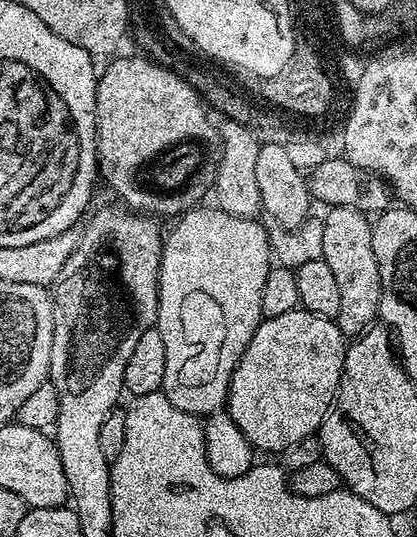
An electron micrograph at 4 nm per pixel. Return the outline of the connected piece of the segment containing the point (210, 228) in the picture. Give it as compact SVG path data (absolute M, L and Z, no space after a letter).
M211 207L204 211L192 209L178 216L176 223L179 224L163 240L157 320L159 332L165 341L165 377L161 390L177 409L200 417L211 415L203 423L207 460L218 475L232 479L253 466L253 448L245 433L237 429L226 413L220 412L227 406L227 390L233 369L237 361L241 361L245 345L253 341L253 333L263 319L261 289L273 265L273 243L269 231L267 235L259 221L242 219Z

